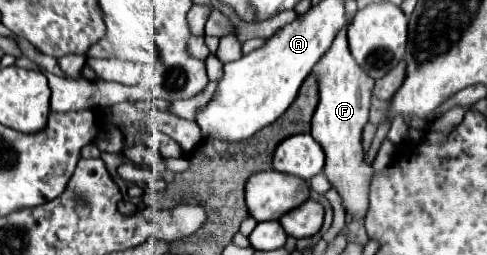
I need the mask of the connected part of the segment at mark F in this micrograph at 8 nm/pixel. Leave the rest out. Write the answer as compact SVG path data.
M346 29L338 33L328 53L320 59L320 63L316 63L314 75L318 77L320 103L312 117L312 137L320 143L326 155L324 175L332 189L338 191L344 211L350 213L352 219L362 219L368 211L368 183L374 173L372 163L366 161L362 147L362 131L368 123L374 79L368 77L350 55Z

